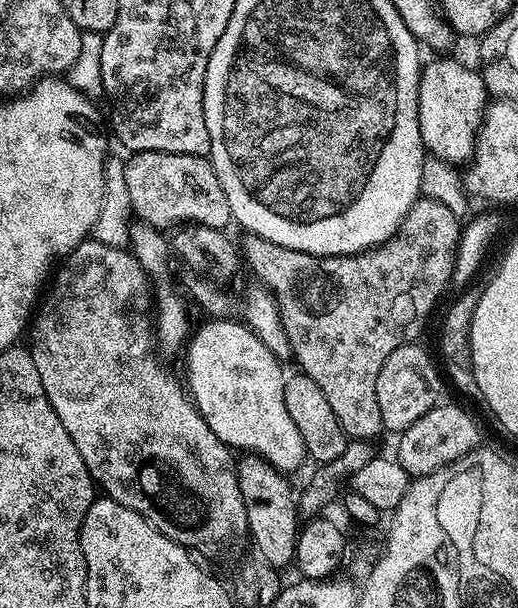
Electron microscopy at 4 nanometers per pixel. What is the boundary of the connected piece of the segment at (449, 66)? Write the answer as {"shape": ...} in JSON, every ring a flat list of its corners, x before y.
{"shape":[[447,55,442,57,445,57,442,61,433,61,430,65,428,62,421,70,421,82,417,88,419,131,421,142,430,154,449,165,461,167,472,162,487,108,487,92,482,74,476,68,468,69,463,62,451,61]]}

